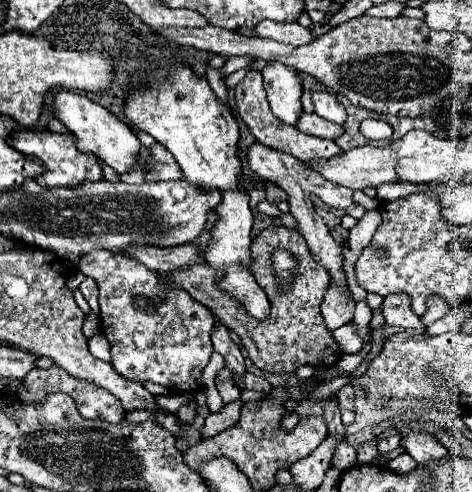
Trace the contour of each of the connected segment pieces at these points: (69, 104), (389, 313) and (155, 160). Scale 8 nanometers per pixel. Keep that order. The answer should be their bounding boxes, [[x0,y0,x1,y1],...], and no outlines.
[[56,92,140,174],[382,294,424,328],[146,144,182,182]]

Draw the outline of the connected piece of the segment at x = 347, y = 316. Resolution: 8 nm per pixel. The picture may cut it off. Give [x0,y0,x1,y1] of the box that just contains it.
[322,286,354,330]

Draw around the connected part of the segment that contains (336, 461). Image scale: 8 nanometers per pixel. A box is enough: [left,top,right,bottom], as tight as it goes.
[332,442,356,470]

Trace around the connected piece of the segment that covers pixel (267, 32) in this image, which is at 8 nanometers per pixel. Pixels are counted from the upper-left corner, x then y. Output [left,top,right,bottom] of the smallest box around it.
[254,20,314,46]

